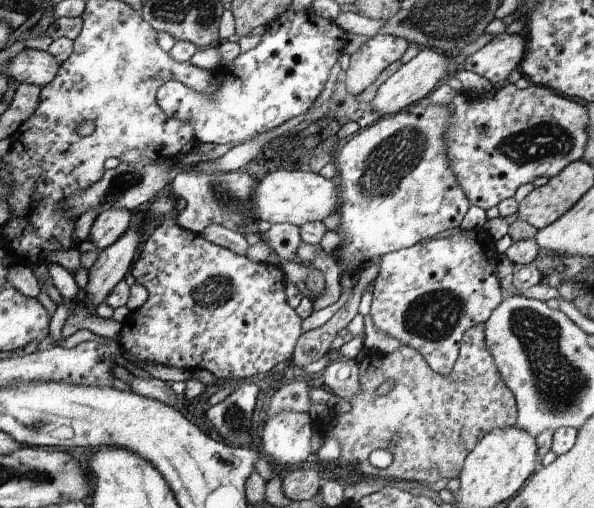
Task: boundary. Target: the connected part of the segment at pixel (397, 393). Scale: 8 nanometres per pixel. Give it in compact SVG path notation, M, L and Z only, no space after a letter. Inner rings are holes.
M479 323L478 326L471 327L464 334L461 341L461 350L458 355L458 361L455 362L454 369L449 375L441 375L430 367L430 364L426 362L426 358L422 355L422 352L415 351L415 348L408 345L402 345L400 349L392 353L383 354L382 352L372 353L371 349L366 349L363 354L363 359L358 361L359 363L359 379L361 379L361 391L351 399L351 410L343 415L334 415L331 411L324 420L318 419L317 422L313 420L313 423L318 424L319 431L324 438L334 437L339 442L341 447L341 453L338 459L335 461L338 465L352 465L357 467L363 474L369 473L377 478L382 479L400 479L400 480L415 480L422 483L435 483L439 479L458 479L459 474L462 471L462 467L465 465L466 458L469 457L471 450L478 445L482 439L490 433L491 430L497 429L497 427L511 427L518 423L518 405L517 396L507 387L505 380L502 378L502 374L499 371L498 364L495 363L494 355L491 355L489 344L486 342L485 324ZM393 381L394 385L392 389L386 395L376 395L375 391L381 383ZM393 437L400 437L400 443L395 443ZM375 449L389 449L391 455L394 457L394 462L391 467L387 469L373 469L373 465L367 461L369 455L375 451Z

